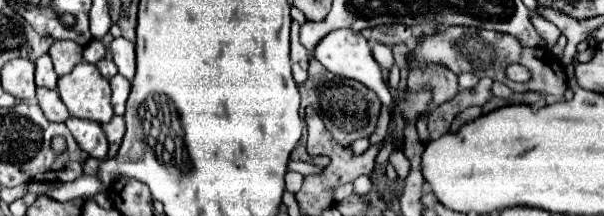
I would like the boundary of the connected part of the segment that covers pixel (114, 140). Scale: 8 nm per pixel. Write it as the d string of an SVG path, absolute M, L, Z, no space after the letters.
M113 115L113 119L109 123L105 123L105 125L101 125L101 127L103 127L103 131L105 131L107 139L109 139L109 157L115 157L121 141L123 141L125 121L123 121L123 117Z

